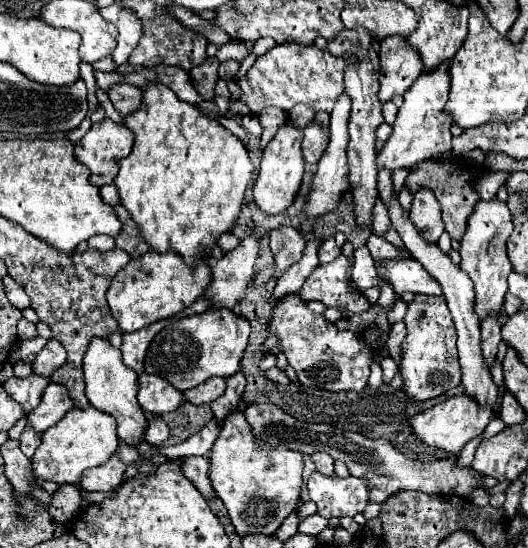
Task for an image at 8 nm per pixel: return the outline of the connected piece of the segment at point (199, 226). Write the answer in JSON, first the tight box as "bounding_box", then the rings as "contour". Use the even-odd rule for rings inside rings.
{"bounding_box":[115,84,253,268],"contour":[[[151,84],[151,88],[141,88],[141,92],[143,104],[125,116],[125,126],[135,134],[135,144],[131,154],[119,162],[115,186],[119,188],[123,206],[139,224],[141,236],[149,242],[149,246],[157,252],[179,252],[185,264],[195,268],[199,258],[209,260],[205,248],[215,246],[217,236],[233,230],[241,212],[245,188],[251,180],[253,164],[237,136],[233,136],[217,120],[199,112],[195,106],[181,102],[167,86]]]}

